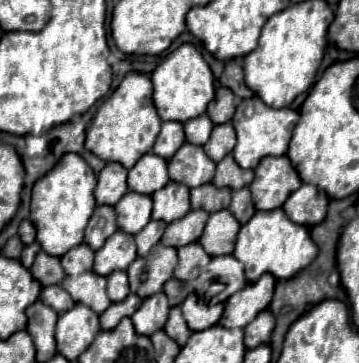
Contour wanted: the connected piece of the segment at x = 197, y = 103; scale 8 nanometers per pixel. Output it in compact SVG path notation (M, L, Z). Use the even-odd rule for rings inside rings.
M181 44L177 50L167 54L165 60L153 70L151 80L153 80L153 100L161 120L187 122L195 116L201 116L205 114L207 104L215 96L213 72L193 44Z

